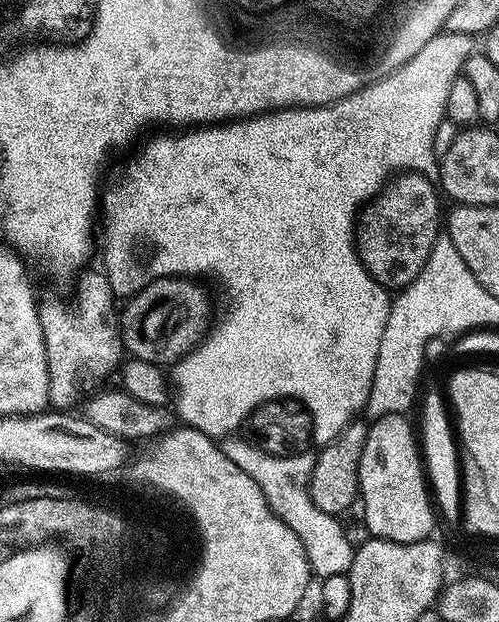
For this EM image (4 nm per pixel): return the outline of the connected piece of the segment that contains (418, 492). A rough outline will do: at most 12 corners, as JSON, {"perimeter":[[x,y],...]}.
{"perimeter":[[409,416],[369,422],[358,468],[371,538],[431,536],[436,509]]}

